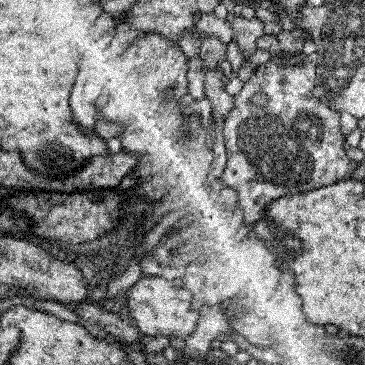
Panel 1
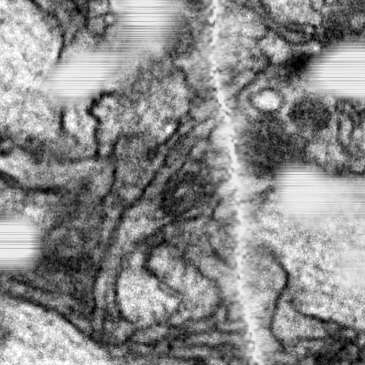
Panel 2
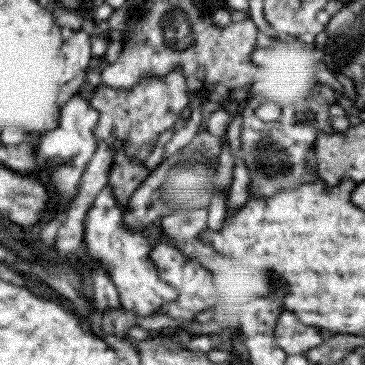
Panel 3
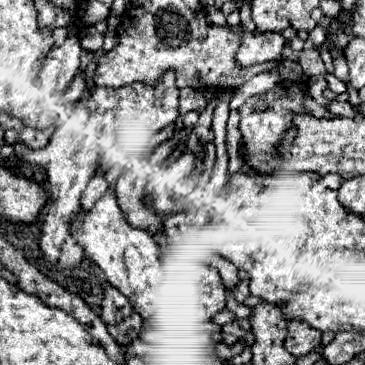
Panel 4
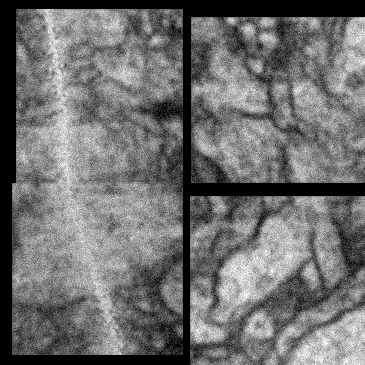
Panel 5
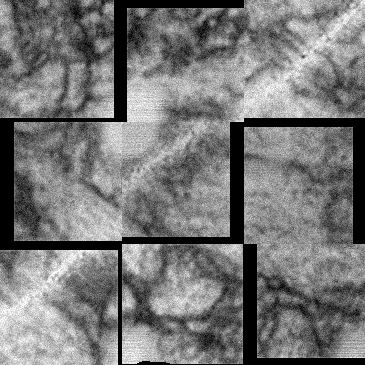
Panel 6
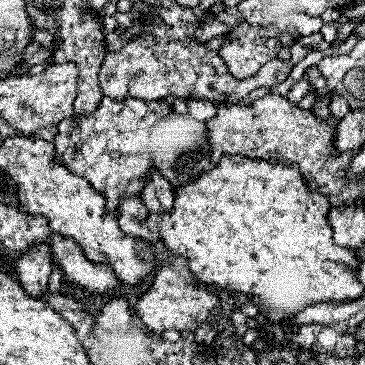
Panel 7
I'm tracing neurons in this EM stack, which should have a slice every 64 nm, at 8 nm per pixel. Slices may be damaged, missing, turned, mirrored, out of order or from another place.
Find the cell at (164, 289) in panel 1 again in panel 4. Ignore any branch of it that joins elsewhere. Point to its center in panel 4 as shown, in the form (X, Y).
(130, 259)

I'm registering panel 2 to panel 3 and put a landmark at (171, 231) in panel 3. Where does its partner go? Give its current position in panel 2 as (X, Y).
(172, 240)

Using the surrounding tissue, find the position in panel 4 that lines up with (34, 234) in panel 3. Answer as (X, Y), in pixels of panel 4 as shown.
(40, 238)

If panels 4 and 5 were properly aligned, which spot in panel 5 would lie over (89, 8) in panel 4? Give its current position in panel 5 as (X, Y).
(278, 35)

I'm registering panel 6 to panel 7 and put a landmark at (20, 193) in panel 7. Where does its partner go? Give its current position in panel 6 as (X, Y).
(26, 198)

